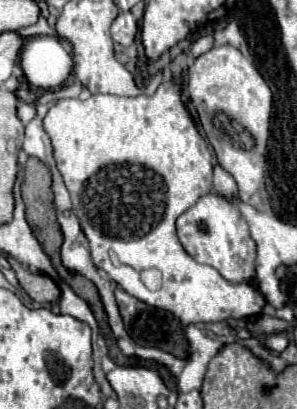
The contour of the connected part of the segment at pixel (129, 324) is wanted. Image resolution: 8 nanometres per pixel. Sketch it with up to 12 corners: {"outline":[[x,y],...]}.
{"outline":[[125,290],[115,298],[129,336],[189,358],[185,326]]}

